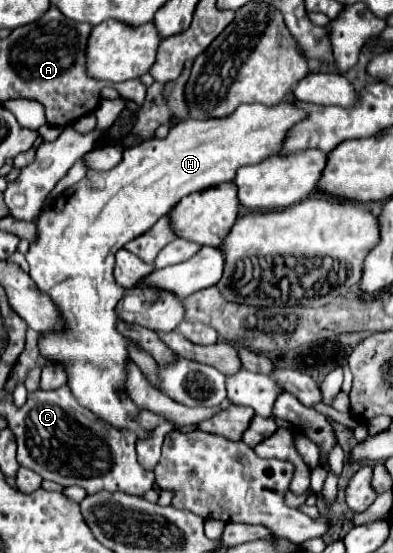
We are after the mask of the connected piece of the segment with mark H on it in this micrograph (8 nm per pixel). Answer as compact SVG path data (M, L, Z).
M253 103L237 107L235 113L223 119L183 119L167 137L151 137L125 149L121 163L113 169L89 169L79 185L61 193L55 205L41 213L37 233L51 233L51 237L35 237L25 257L37 289L57 305L63 329L43 333L39 337L39 353L63 367L67 385L79 405L117 429L131 429L137 439L151 437L155 425L169 421L147 409L139 409L133 417L123 405L123 397L127 397L127 365L131 361L129 347L139 345L117 331L115 305L123 297L123 287L113 277L115 251L151 229L185 195L233 181L239 167L275 155L287 129L303 117L305 111L293 103L275 107Z

